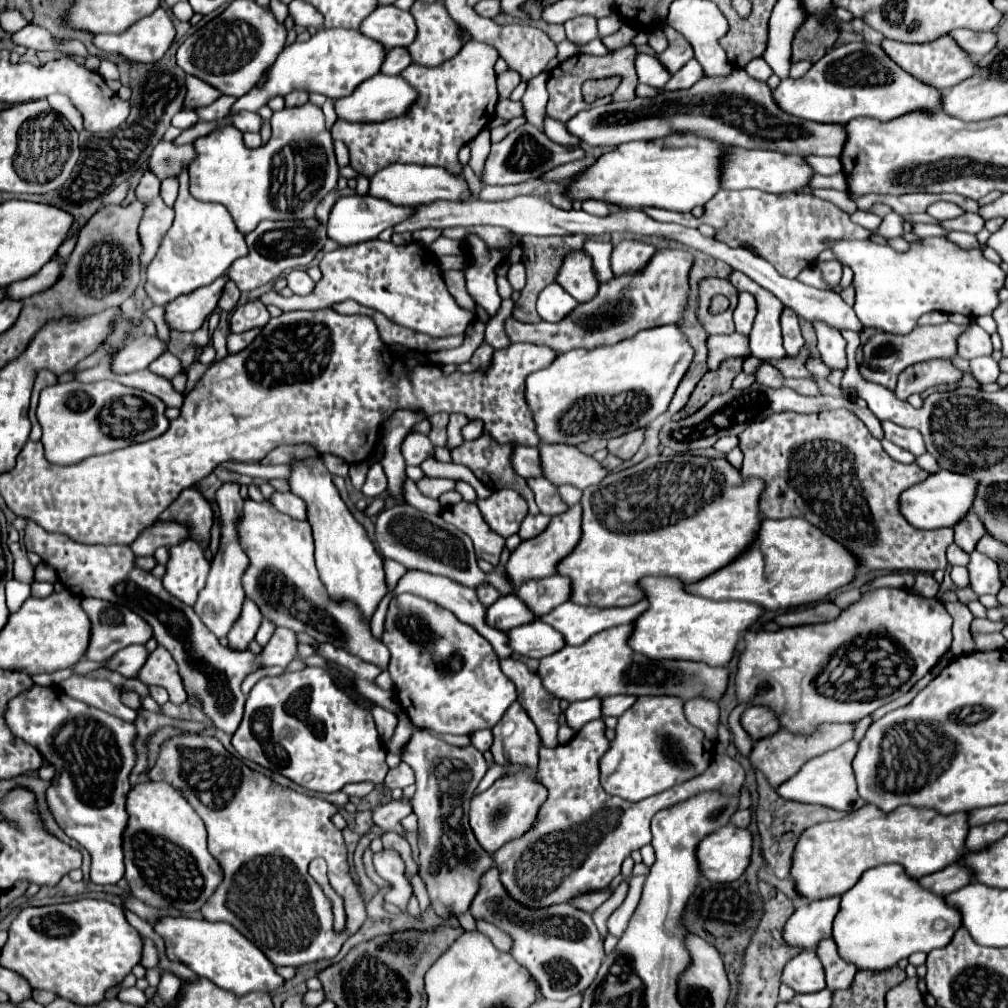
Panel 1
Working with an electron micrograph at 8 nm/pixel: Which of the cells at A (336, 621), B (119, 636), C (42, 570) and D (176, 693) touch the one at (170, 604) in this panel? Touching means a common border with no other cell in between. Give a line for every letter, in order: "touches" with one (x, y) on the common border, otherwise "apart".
A: touches (287, 629)
B: touches (123, 606)
C: touches (52, 567)
D: touches (178, 669)

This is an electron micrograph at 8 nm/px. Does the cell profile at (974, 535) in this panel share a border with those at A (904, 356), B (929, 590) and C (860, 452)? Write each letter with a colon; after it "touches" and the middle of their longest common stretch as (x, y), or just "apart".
A: apart
B: apart
C: touches (953, 535)

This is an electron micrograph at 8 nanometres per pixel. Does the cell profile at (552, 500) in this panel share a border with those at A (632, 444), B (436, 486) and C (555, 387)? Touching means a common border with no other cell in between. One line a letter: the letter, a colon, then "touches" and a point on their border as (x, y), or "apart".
A: apart
B: apart
C: apart

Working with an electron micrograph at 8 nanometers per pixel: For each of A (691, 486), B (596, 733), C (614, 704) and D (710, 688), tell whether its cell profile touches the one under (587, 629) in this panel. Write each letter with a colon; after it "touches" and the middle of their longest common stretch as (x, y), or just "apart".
A: touches (605, 607)
B: apart
C: apart
D: touches (599, 632)

